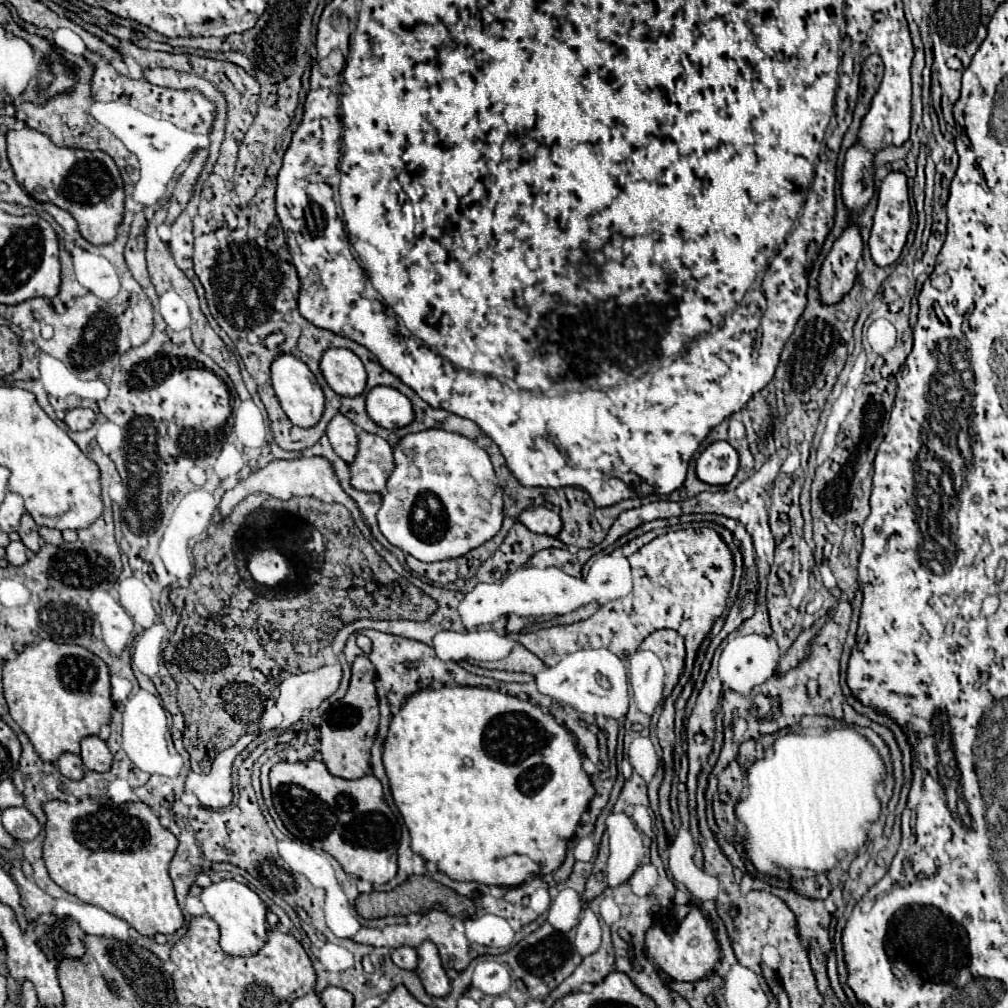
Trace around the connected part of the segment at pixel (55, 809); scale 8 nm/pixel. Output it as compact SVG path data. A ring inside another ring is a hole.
M107 797L83 799L79 803L67 801L47 801L43 805L47 815L45 841L43 841L43 861L49 877L63 887L67 893L75 895L83 903L97 905L107 913L121 917L135 931L149 933L175 933L183 925L183 913L177 905L173 883L169 879L169 861L177 849L177 837L159 825L157 815L145 803L113 803Z

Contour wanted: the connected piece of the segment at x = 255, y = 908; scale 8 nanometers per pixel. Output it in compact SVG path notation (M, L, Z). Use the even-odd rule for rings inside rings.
M225 879L219 883L211 883L205 887L199 895L201 903L205 905L209 917L219 925L221 931L221 949L229 955L253 955L265 945L267 939L267 923L265 915L267 907L263 907L263 901L255 891L251 891L247 885L235 881L235 879Z

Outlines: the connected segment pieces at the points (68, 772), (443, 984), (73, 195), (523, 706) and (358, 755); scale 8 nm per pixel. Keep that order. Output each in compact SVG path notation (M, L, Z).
M63 753L55 765L61 771L61 775L65 775L67 779L81 779L85 773L81 757L73 755L73 753Z
M423 941L417 947L417 957L419 957L417 973L419 973L419 979L425 987L425 991L433 997L445 997L451 987L449 987L449 977L445 975L443 967L441 967L437 947L431 941Z
M23 127L7 133L7 157L13 167L17 183L33 199L41 203L53 203L69 211L79 225L79 233L89 243L105 245L115 241L117 227L121 225L123 219L125 195L123 195L123 181L119 169L107 153L95 151L95 171L93 171L91 151L57 147L47 135L31 127Z
M463 685L421 689L413 693L399 709L399 713L393 717L387 739L383 743L383 765L389 777L389 787L395 805L409 829L411 849L417 855L421 855L425 861L435 863L439 871L451 877L453 881L477 881L483 885L497 885L497 887L517 887L535 875L553 873L563 863L567 853L567 841L573 837L581 815L585 813L591 797L595 795L589 775L579 765L579 757L581 755L577 755L577 747L571 739L571 733L565 727L561 727L553 719L553 715L549 715L543 707L493 689Z
M359 655L353 661L353 677L345 697L323 715L323 721L319 725L319 753L331 775L343 779L359 779L371 771L369 749L375 741L377 725L379 707L375 693L375 667L365 655Z

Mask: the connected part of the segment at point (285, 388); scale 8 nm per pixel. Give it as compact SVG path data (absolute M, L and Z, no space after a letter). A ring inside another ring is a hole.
M279 355L271 365L271 381L277 393L277 399L293 425L313 427L321 419L323 405L325 405L323 391L317 379L313 377L313 373L309 371L309 367L301 359L297 359L295 355Z

